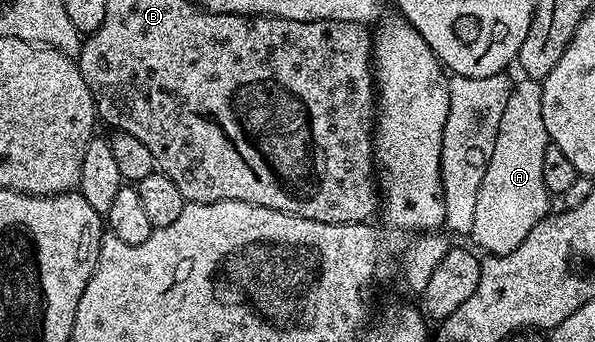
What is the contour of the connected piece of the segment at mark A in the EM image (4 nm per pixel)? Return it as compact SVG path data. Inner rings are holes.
M521 77L513 85L506 112L502 115L493 155L475 203L474 226L470 235L489 255L509 254L522 244L525 235L541 218L549 217L550 195L542 180L542 159L550 144L542 121L543 85L537 79Z

